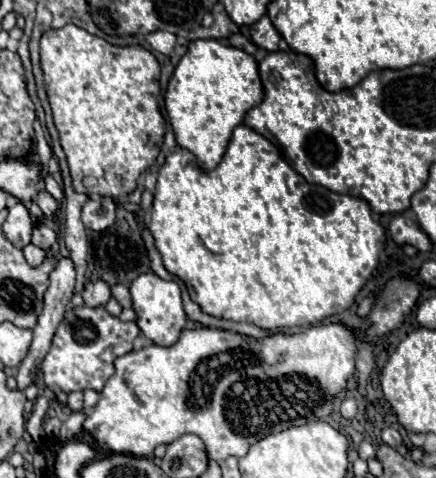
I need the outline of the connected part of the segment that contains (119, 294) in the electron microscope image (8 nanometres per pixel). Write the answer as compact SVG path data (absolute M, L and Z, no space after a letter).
M112 285L110 287L112 297L122 305L122 307L130 307L132 301L128 301L128 287L126 285Z

